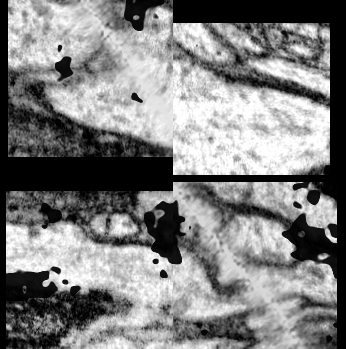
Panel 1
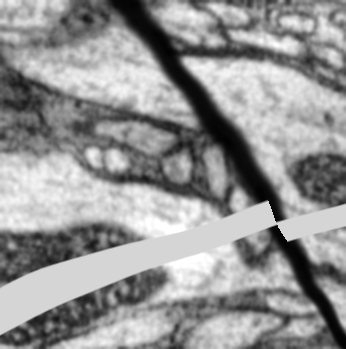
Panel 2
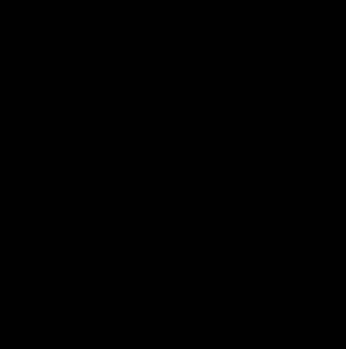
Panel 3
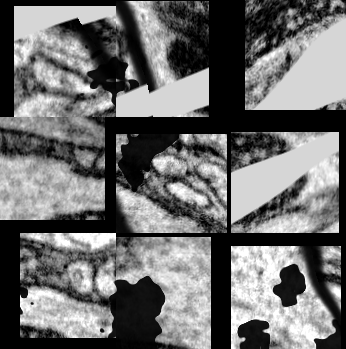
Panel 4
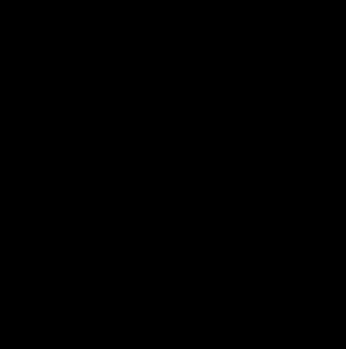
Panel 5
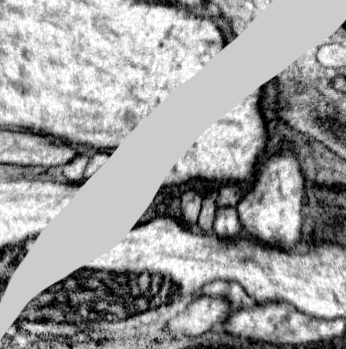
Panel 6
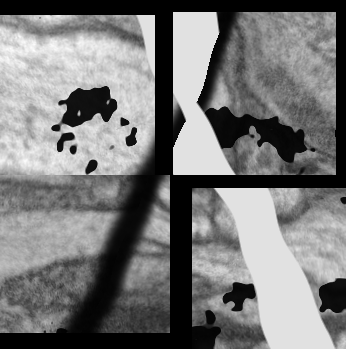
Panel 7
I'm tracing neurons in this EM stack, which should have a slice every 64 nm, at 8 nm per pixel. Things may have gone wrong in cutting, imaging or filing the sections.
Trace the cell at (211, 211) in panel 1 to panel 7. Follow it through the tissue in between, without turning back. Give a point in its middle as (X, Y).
(199, 197)

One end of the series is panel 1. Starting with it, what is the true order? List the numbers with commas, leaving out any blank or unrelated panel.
1, 2, 4, 6, 7

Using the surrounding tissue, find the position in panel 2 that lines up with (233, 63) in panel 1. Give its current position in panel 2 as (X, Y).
(244, 49)

